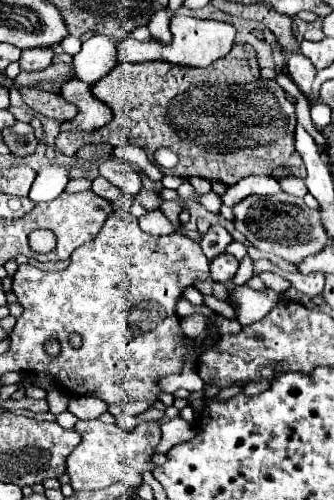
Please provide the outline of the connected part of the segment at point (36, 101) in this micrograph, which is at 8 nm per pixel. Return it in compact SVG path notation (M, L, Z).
M20 88L22 100L36 110L38 114L58 120L58 122L70 122L76 118L78 108L68 102L62 94L52 94L52 92L44 92L38 88Z

